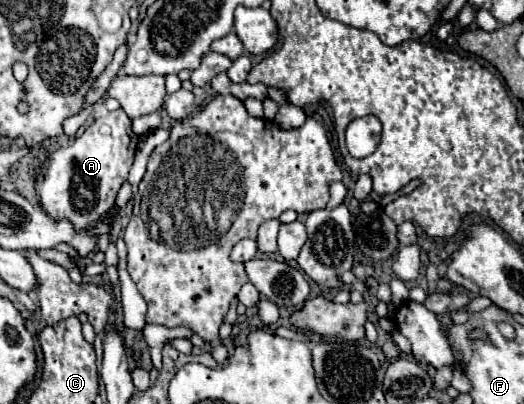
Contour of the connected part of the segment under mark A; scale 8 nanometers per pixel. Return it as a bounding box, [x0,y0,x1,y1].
[37,110,139,230]

